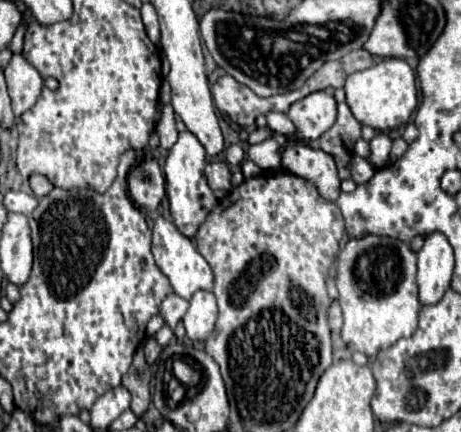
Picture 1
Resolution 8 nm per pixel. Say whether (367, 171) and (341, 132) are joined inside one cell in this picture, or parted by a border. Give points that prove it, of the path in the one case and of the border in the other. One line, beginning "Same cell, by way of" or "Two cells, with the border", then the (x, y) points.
Two cells, with the border (352, 179), (350, 170), (348, 169), (348, 163), (350, 162), (351, 156), (354, 153)

